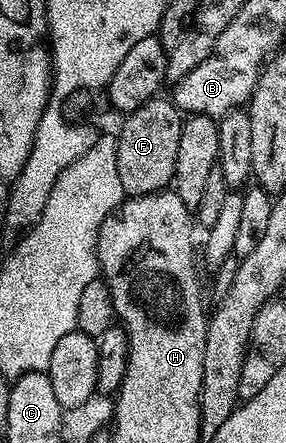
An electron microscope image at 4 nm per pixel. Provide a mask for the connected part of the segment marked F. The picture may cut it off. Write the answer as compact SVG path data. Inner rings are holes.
M156 95L144 105L122 118L123 126L117 132L117 175L121 175L121 187L127 197L144 197L147 193L166 190L174 179L177 145L180 142L184 114L171 99Z

